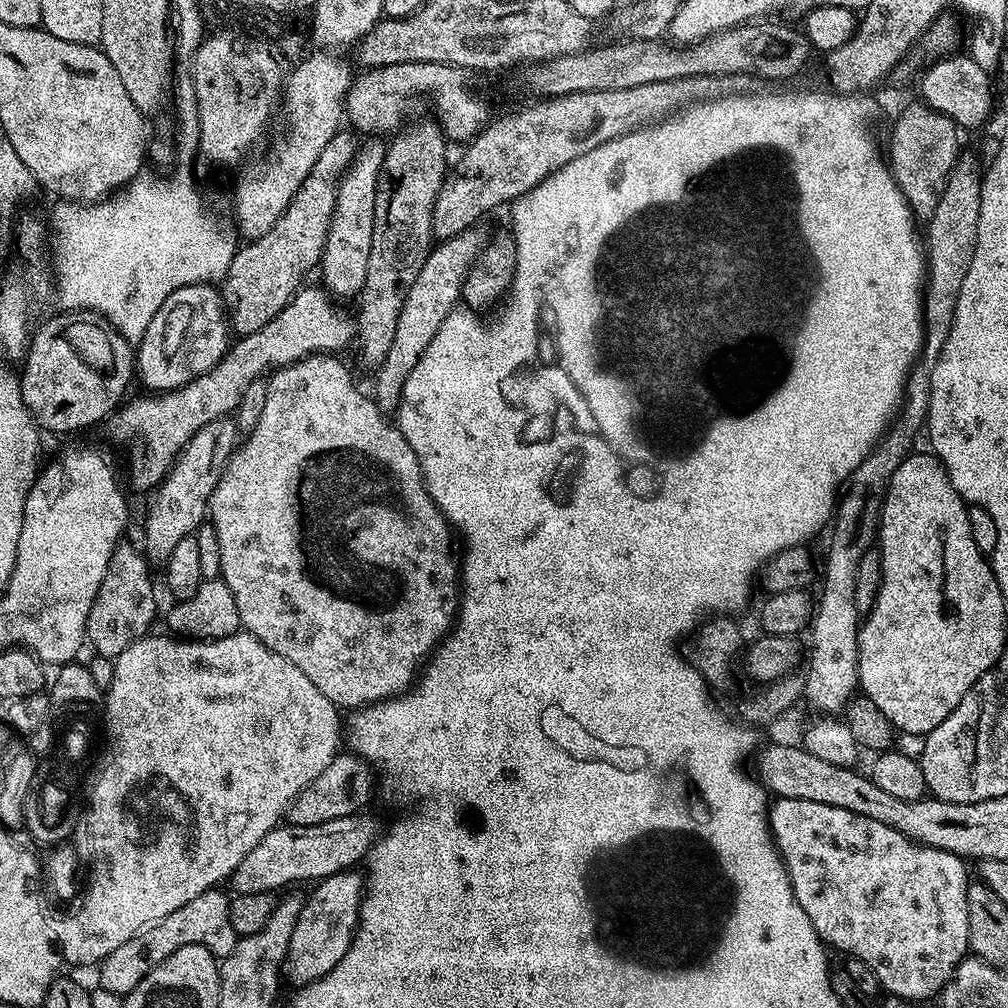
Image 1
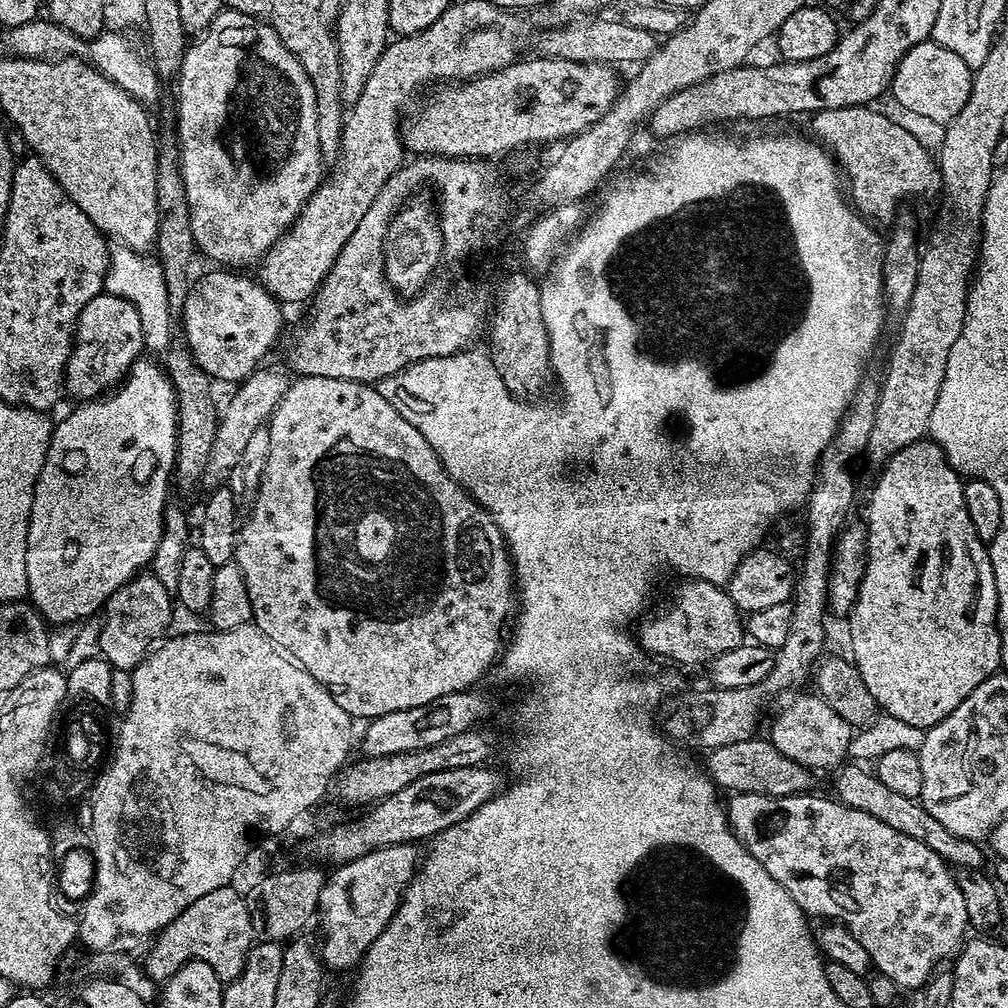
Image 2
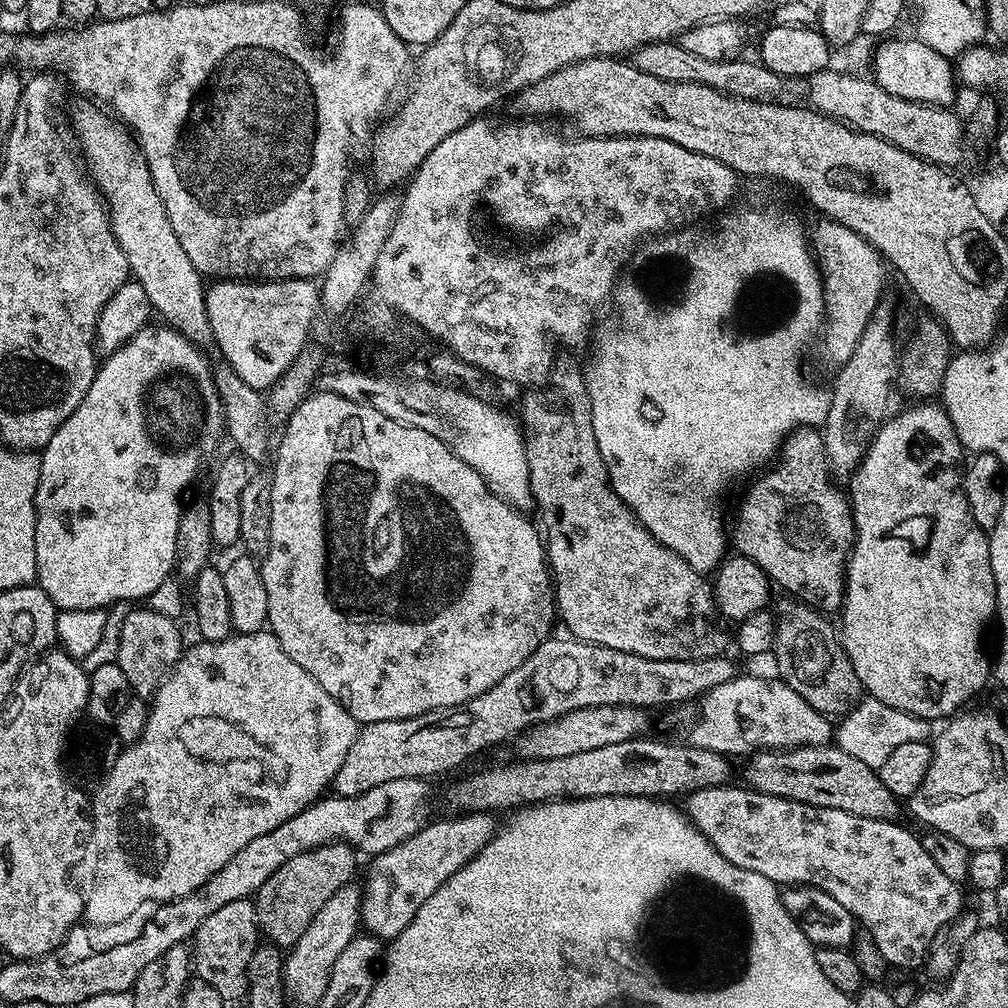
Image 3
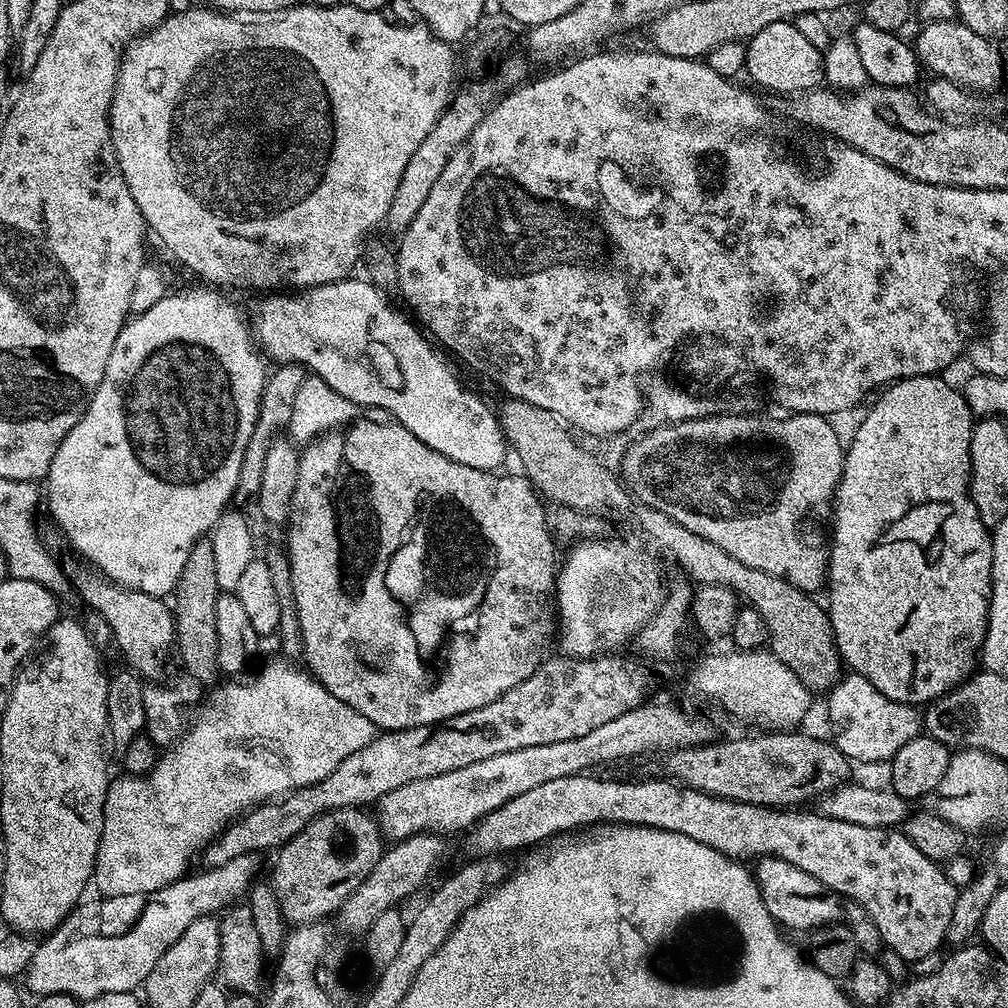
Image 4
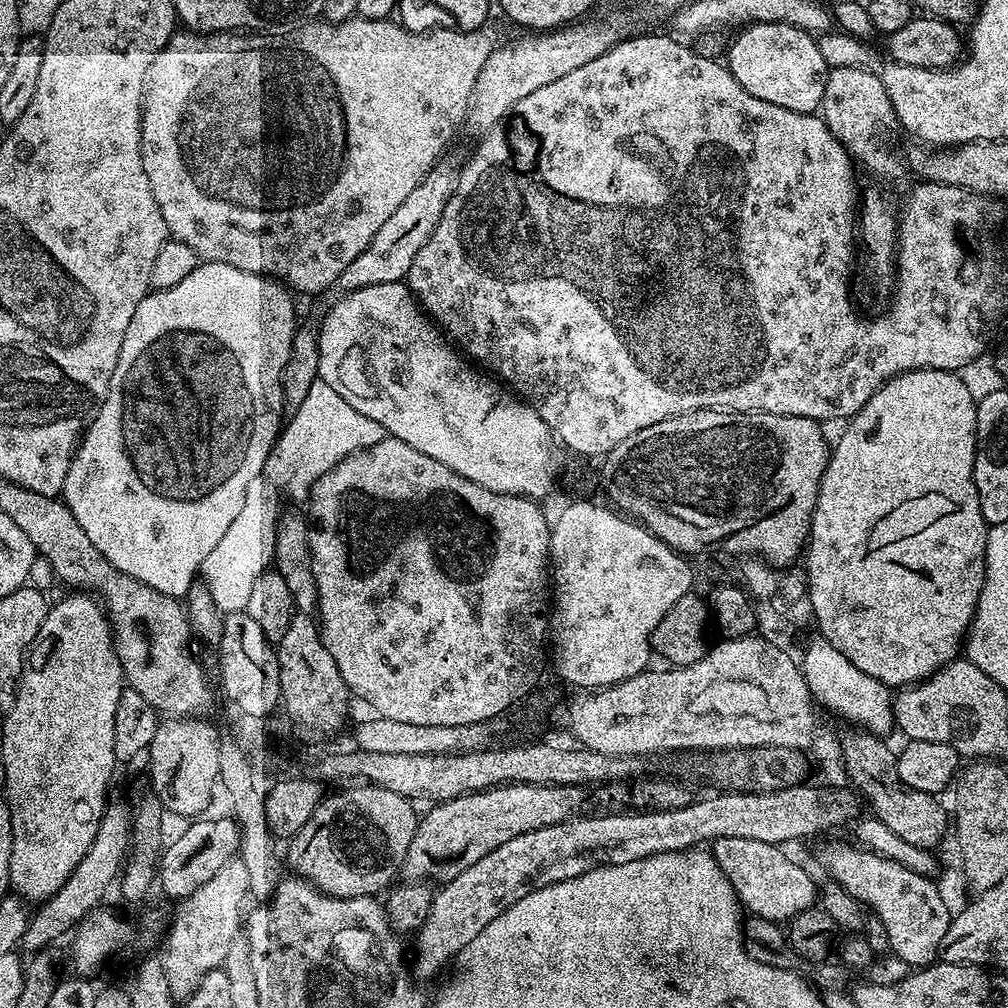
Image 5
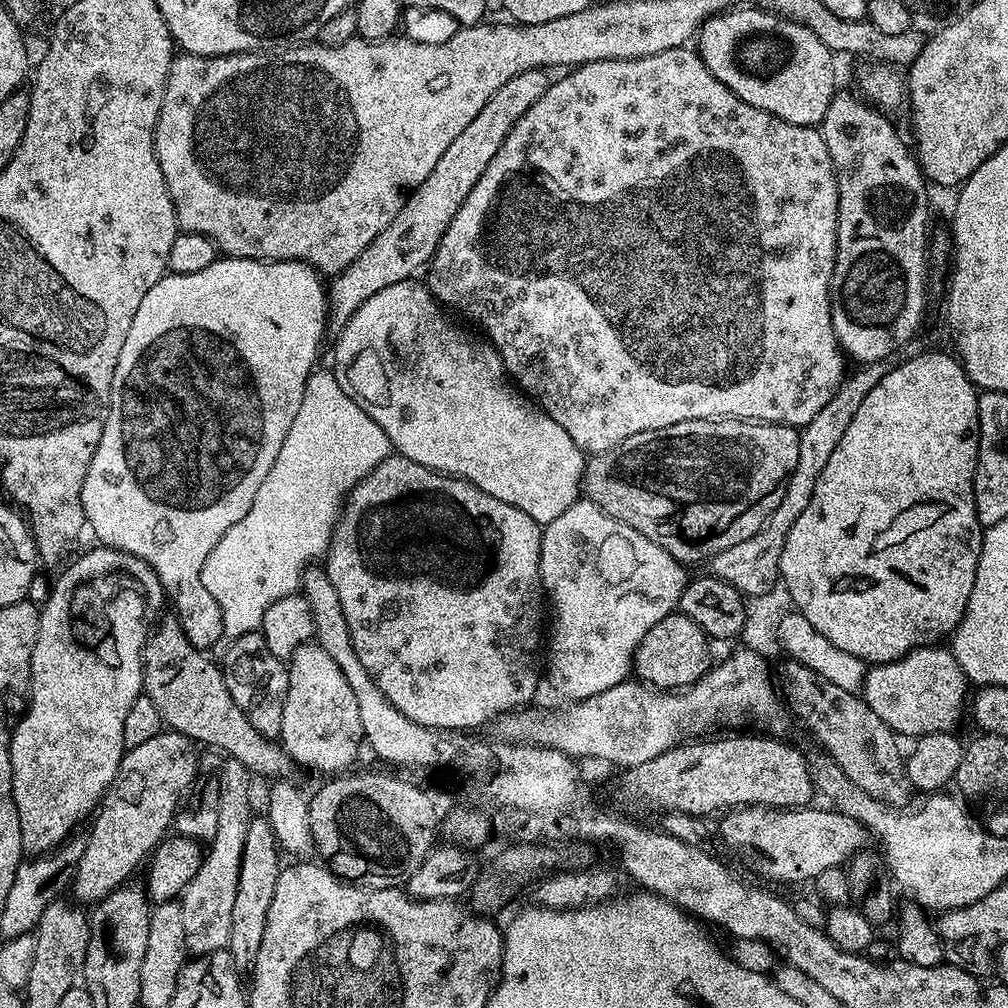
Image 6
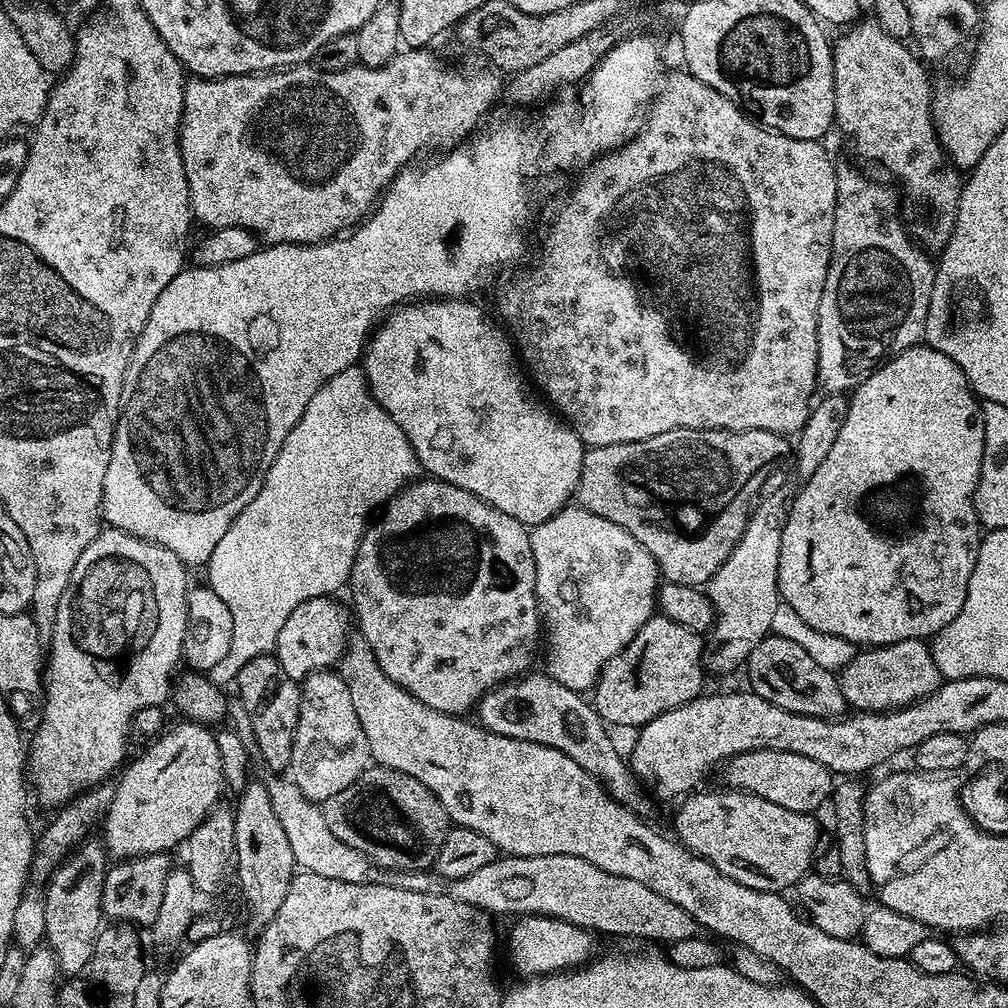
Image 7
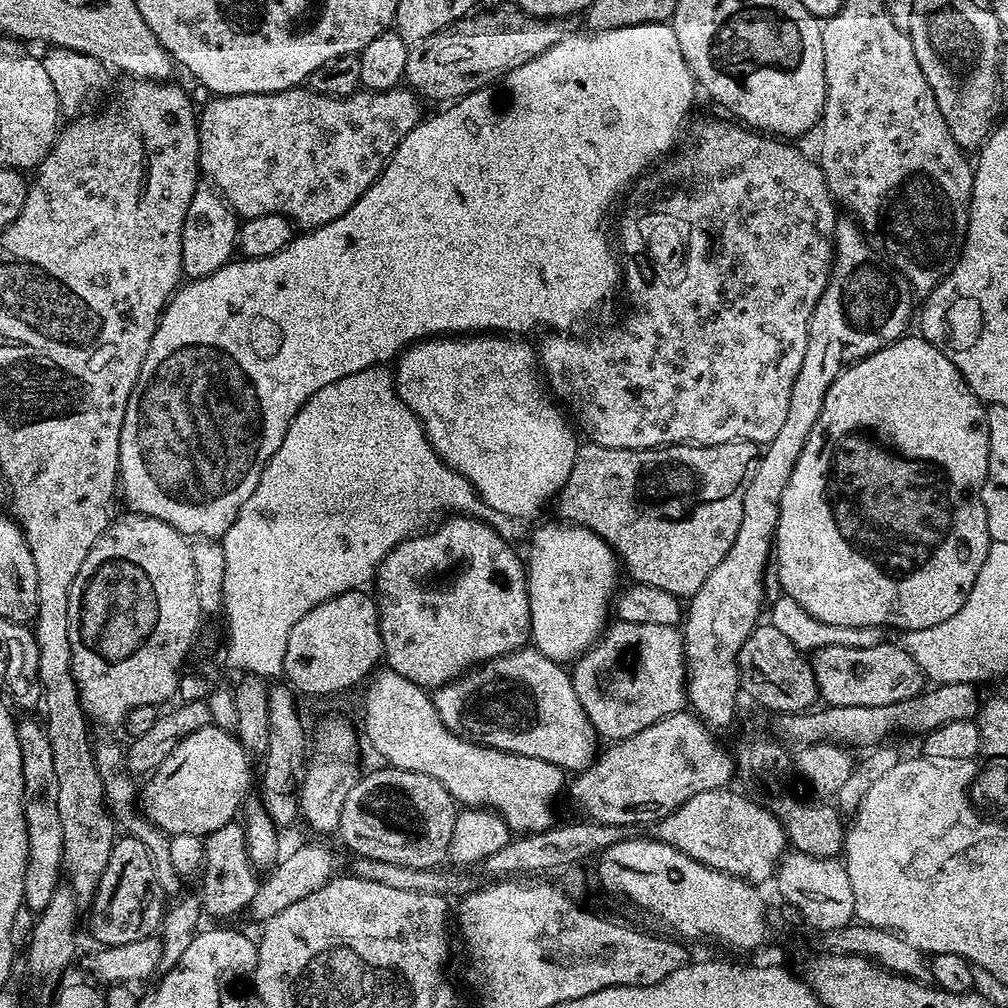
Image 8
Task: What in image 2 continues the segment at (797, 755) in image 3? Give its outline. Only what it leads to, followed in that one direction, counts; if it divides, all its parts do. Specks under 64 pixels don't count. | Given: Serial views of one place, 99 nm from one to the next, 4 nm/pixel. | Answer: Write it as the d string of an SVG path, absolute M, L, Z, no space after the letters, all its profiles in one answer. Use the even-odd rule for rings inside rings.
M858 764L852 765L854 766L843 765L835 773L837 776L834 780L835 792L833 793L841 804L848 805L852 809L862 810L864 813L878 818L879 821L886 822L894 830L917 839L918 842L922 842L924 846L929 847L939 857L942 857L945 863L951 867L979 871L984 866L984 854L981 850L983 847L977 841L958 838L951 834L942 822L931 817L917 799L906 799L902 794L887 789L871 771L866 772L862 769L865 767Z

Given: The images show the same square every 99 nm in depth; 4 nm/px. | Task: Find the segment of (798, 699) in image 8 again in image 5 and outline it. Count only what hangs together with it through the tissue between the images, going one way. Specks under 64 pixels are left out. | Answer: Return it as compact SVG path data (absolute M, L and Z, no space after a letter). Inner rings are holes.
M848 730L842 736L844 764L848 771L851 787L860 793L872 806L871 815L886 822L902 842L929 850L939 849L940 839L950 832L950 812L939 804L931 792L914 790L898 778L897 753L888 749L887 739L865 730ZM868 798L868 800L867 800Z

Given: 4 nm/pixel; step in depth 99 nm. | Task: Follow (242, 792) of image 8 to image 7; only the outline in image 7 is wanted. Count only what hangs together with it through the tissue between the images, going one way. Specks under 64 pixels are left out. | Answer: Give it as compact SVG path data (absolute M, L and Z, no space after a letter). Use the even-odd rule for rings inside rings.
M195 722L180 723L184 724L171 725L157 736L132 765L119 773L113 802L102 821L102 843L109 857L171 853L171 848L181 847L192 831L209 819L208 811L215 806L220 791L225 791L222 758L213 729Z

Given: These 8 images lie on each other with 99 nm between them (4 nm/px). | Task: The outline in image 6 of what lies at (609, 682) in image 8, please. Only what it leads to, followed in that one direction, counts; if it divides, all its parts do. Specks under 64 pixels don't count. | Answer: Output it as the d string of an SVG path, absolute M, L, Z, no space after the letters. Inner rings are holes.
M676 610L657 625L653 626L642 642L637 646L634 663L635 675L643 683L657 690L683 690L691 688L705 672L709 671L708 660L709 637L689 616Z

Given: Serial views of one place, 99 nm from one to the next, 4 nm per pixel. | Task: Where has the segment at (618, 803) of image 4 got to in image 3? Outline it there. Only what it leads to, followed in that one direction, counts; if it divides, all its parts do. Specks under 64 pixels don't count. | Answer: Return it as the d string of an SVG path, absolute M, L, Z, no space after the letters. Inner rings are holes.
M726 783L687 793L686 815L693 826L716 847L718 854L722 854L722 858L726 858L734 866L742 866L742 870L754 870L754 874L762 874L778 886L808 885L822 890L826 894L830 894L830 898L842 902L842 906L846 906L846 910L850 910L850 914L856 918L857 925L863 929L867 936L874 938L874 946L878 946L878 950L882 950L882 958L886 958L886 962L892 968L919 969L927 957L930 942L934 942L934 934L938 934L938 930L942 930L942 926L946 926L962 911L961 885L946 878L946 874L942 874L942 870L938 870L938 862L934 862L934 858L930 858L930 854L926 854L920 836L917 833L912 833L908 828L903 828L900 822L858 817L857 814L850 814L845 810L819 808L802 802L794 802L790 798L778 798L774 794L762 794L747 786L732 787L731 783ZM469 812L456 814L453 820L440 820L437 824L429 822L410 839L371 857L372 865L362 883L362 892L365 897L376 896L374 932L381 941L390 942L402 934L402 930L410 926L414 914L418 914L422 902L492 841L498 831L494 817L492 812Z

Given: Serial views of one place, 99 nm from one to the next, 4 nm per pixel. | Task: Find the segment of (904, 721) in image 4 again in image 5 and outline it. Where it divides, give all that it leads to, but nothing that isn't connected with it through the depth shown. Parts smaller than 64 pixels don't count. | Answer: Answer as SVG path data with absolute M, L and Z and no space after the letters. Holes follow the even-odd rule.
M823 638L815 639L805 646L804 657L799 657L798 660L813 701L817 705L825 704L830 711L837 712L844 720L849 720L852 723L849 725L860 727L879 736L889 735L888 732L893 731L896 722L894 710L892 709L894 696L890 689L882 682L878 682L878 678L870 678L870 674L865 674L863 670L858 670L858 666L854 666L854 662L850 662L850 658L846 658L846 654L842 654L842 650L835 648L828 640Z

